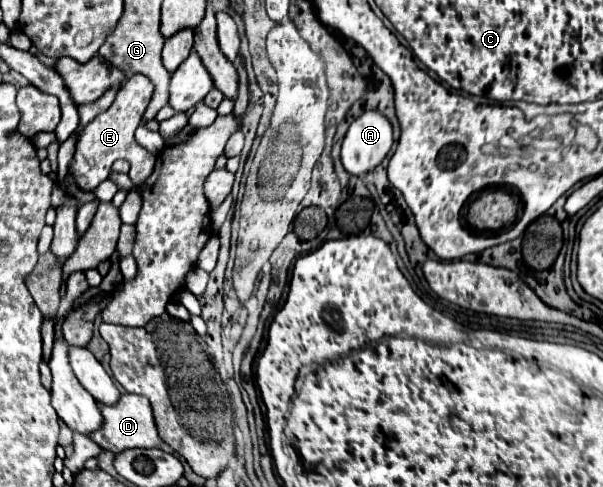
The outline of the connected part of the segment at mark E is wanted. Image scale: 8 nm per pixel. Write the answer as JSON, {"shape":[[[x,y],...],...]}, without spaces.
{"shape":[[[131,75],[127,77],[125,85],[119,89],[113,105],[98,115],[81,133],[77,144],[73,161],[71,161],[71,175],[75,177],[75,183],[85,189],[93,191],[101,181],[107,179],[111,165],[115,159],[127,159],[130,163],[129,177],[135,186],[140,186],[151,175],[155,167],[155,155],[143,149],[135,141],[135,129],[143,121],[145,107],[149,105],[153,93],[153,83],[145,75]]]}

